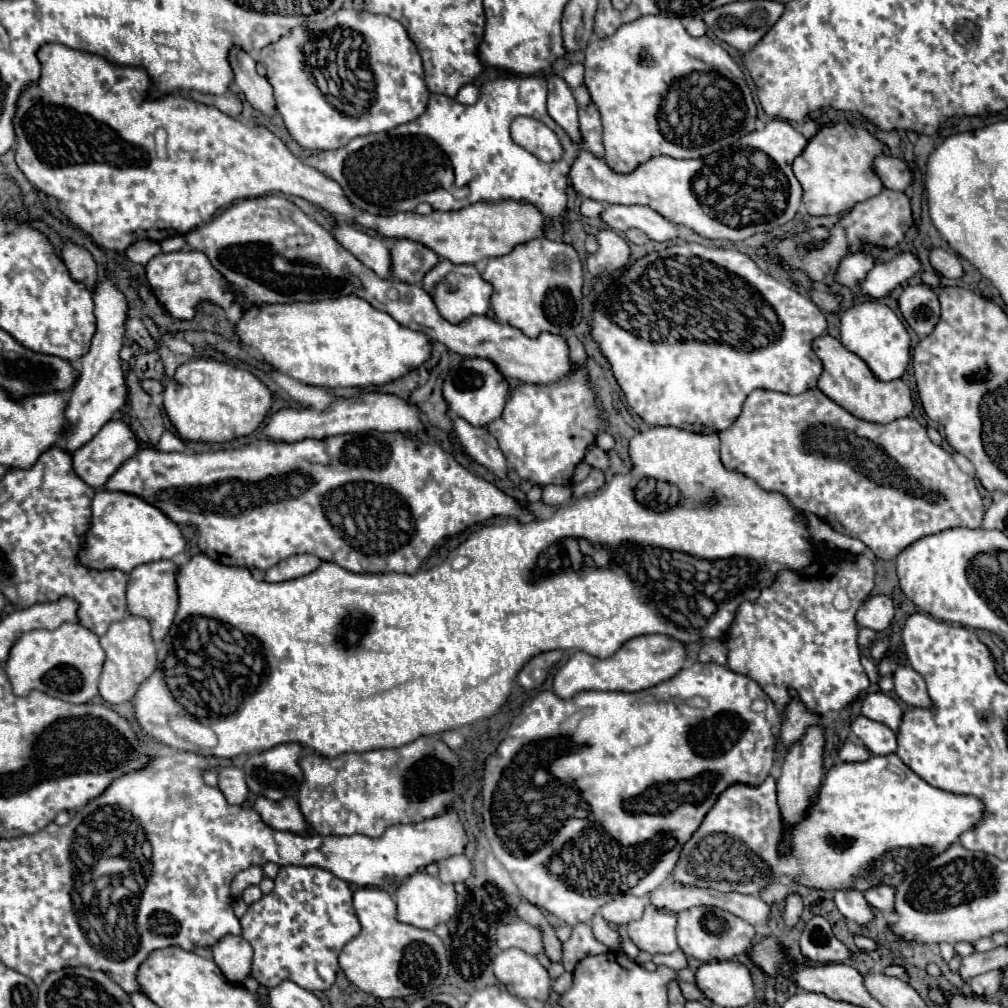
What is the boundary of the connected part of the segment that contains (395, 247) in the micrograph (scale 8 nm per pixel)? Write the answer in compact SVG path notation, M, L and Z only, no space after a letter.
M396 239L390 245L392 277L408 285L420 285L422 277L440 261L432 249L410 239Z

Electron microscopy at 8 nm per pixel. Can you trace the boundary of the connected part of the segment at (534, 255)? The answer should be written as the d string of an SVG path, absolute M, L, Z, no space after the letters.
M530 239L508 255L488 259L482 277L492 283L492 311L500 323L520 329L528 337L540 333L568 335L582 319L582 265L576 249L562 241Z

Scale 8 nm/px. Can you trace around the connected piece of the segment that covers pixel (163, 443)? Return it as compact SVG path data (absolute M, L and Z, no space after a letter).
M164 431L164 435L160 437L160 443L158 443L158 449L160 449L160 451L186 451L188 445L186 445L186 441L180 439L176 433Z

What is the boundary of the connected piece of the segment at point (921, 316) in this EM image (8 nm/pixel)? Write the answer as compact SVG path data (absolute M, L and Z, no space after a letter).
M924 283L908 285L904 287L898 303L906 323L918 337L926 337L932 333L940 319L940 303L932 287Z

